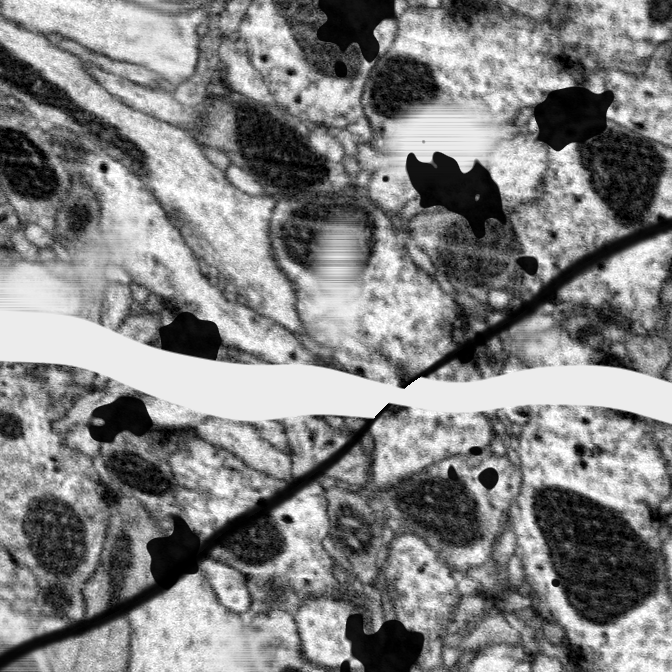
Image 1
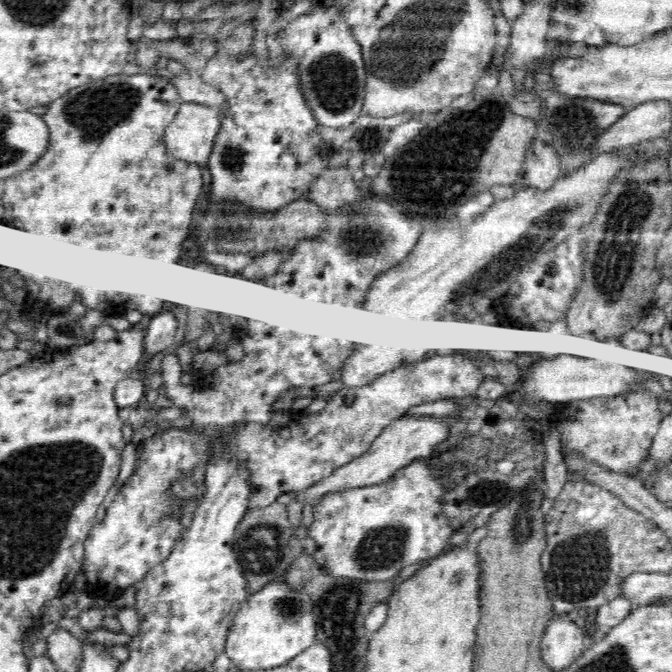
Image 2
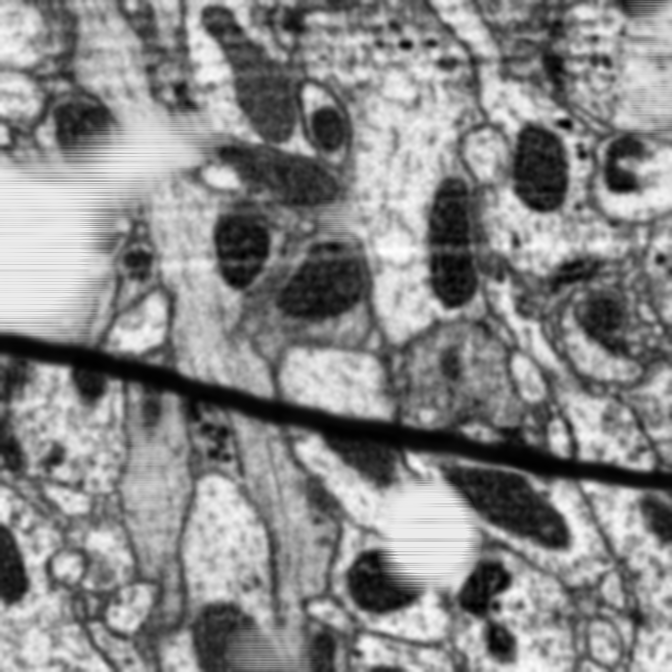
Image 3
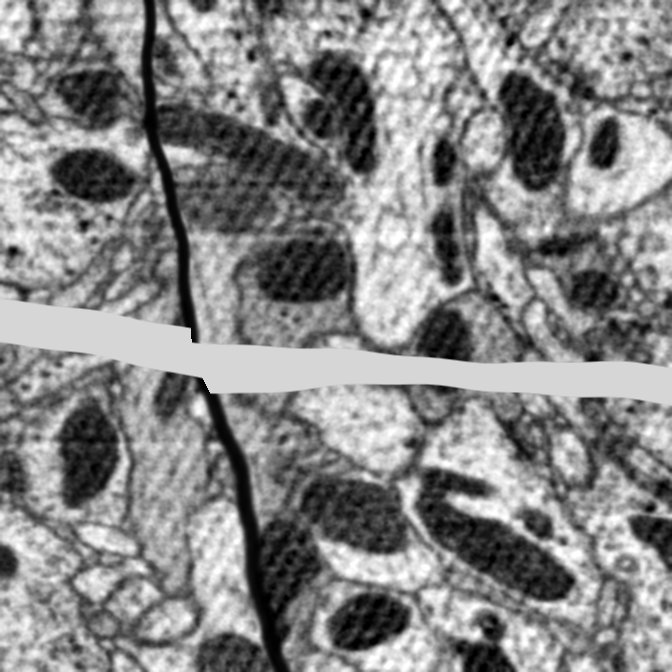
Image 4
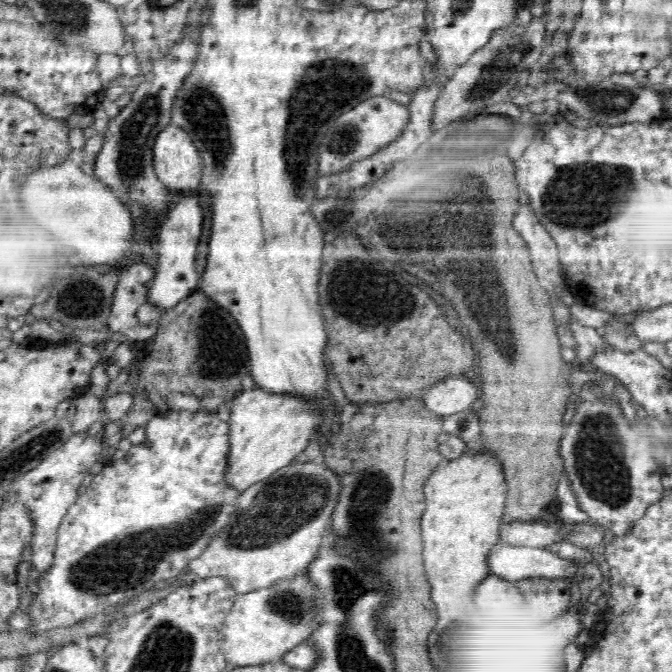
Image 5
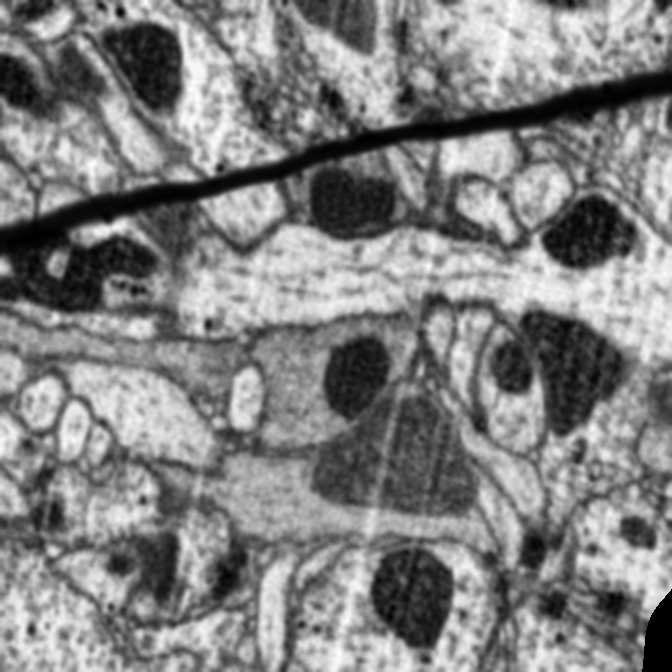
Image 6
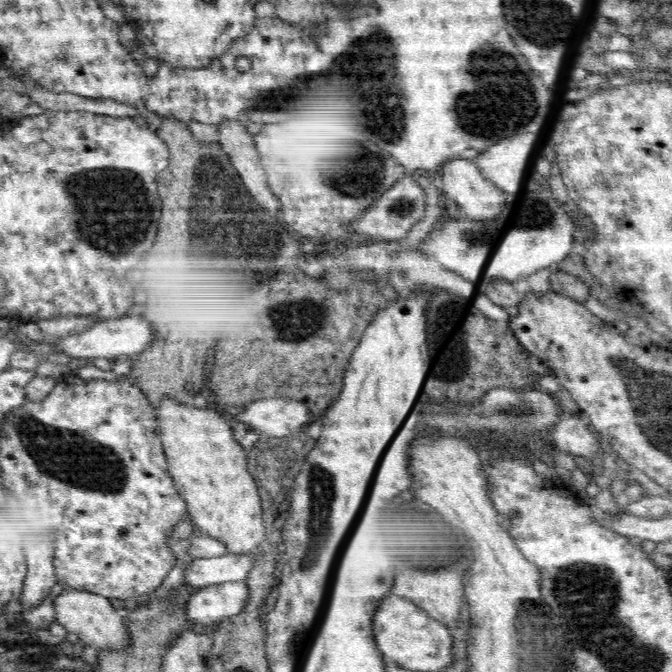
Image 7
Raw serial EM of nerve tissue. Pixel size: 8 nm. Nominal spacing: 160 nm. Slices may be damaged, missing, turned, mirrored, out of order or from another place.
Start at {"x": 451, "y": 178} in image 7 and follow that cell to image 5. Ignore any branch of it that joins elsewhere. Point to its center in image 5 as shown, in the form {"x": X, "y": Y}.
{"x": 175, "y": 277}

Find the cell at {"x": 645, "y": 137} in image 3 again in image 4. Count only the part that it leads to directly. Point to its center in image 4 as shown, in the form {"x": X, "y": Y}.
{"x": 621, "y": 160}

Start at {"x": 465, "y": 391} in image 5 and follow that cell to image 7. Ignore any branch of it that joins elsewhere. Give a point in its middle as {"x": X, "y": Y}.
{"x": 281, "y": 417}

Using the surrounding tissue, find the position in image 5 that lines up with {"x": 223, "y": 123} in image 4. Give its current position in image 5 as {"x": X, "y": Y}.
{"x": 439, "y": 136}

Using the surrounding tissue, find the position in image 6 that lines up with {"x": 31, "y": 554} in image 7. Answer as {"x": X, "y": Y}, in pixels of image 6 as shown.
{"x": 54, "y": 585}

